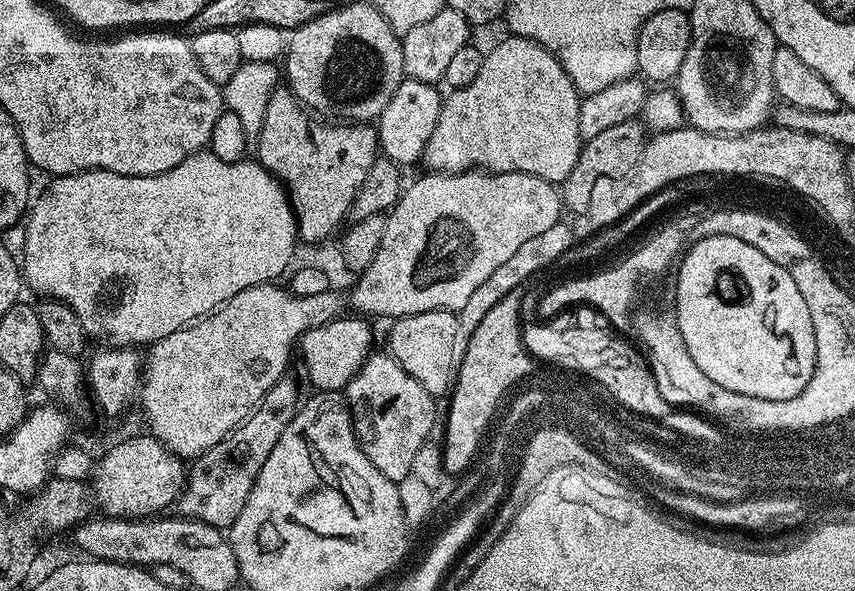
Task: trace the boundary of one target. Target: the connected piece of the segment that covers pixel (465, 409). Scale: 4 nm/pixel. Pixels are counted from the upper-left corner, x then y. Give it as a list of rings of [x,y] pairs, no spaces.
[[[523,287],[510,290],[510,294],[501,298],[489,310],[486,318],[478,322],[478,330],[470,334],[470,342],[458,370],[456,387],[450,393],[452,405],[448,408],[448,433],[442,439],[444,468],[449,474],[454,474],[468,464],[468,456],[472,456],[472,448],[476,448],[481,427],[497,405],[504,388],[508,388],[508,384],[515,382],[522,373],[530,371],[530,362],[534,357],[528,353],[528,347],[524,344],[524,329],[520,320],[520,311],[524,308],[524,291]]]

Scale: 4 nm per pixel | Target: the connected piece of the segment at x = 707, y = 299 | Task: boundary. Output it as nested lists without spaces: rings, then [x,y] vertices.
[[[715,234],[697,239],[683,253],[675,276],[676,325],[685,339],[690,358],[698,362],[706,378],[727,390],[763,400],[792,399],[806,390],[816,365],[814,326],[810,322],[810,310],[806,310],[806,298],[802,298],[802,290],[794,286],[792,273],[785,265],[774,263],[741,238]]]

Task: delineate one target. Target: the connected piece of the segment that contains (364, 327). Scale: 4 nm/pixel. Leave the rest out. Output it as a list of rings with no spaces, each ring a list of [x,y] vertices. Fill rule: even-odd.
[[[337,318],[329,322],[329,324],[320,324],[317,328],[312,328],[301,336],[298,343],[298,352],[304,355],[304,368],[308,371],[308,380],[313,384],[313,389],[321,392],[340,392],[348,387],[348,384],[354,378],[354,374],[358,374],[358,370],[365,364],[368,357],[374,351],[372,345],[372,328],[367,324],[369,321],[364,318],[356,318],[360,320],[344,320],[345,318]]]

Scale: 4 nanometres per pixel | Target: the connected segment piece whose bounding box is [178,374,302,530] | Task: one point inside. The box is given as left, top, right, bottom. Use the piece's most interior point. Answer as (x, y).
(217, 483)

